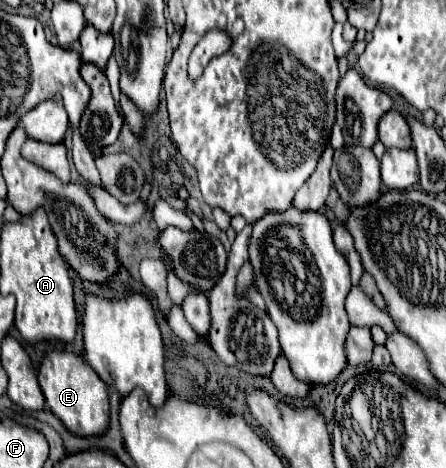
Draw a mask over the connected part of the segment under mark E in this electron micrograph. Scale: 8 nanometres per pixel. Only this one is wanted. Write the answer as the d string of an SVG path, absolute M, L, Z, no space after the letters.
M48 351L44 357L38 381L46 397L48 409L64 423L64 427L78 437L104 435L110 425L110 403L106 383L88 367L88 363L70 351Z

